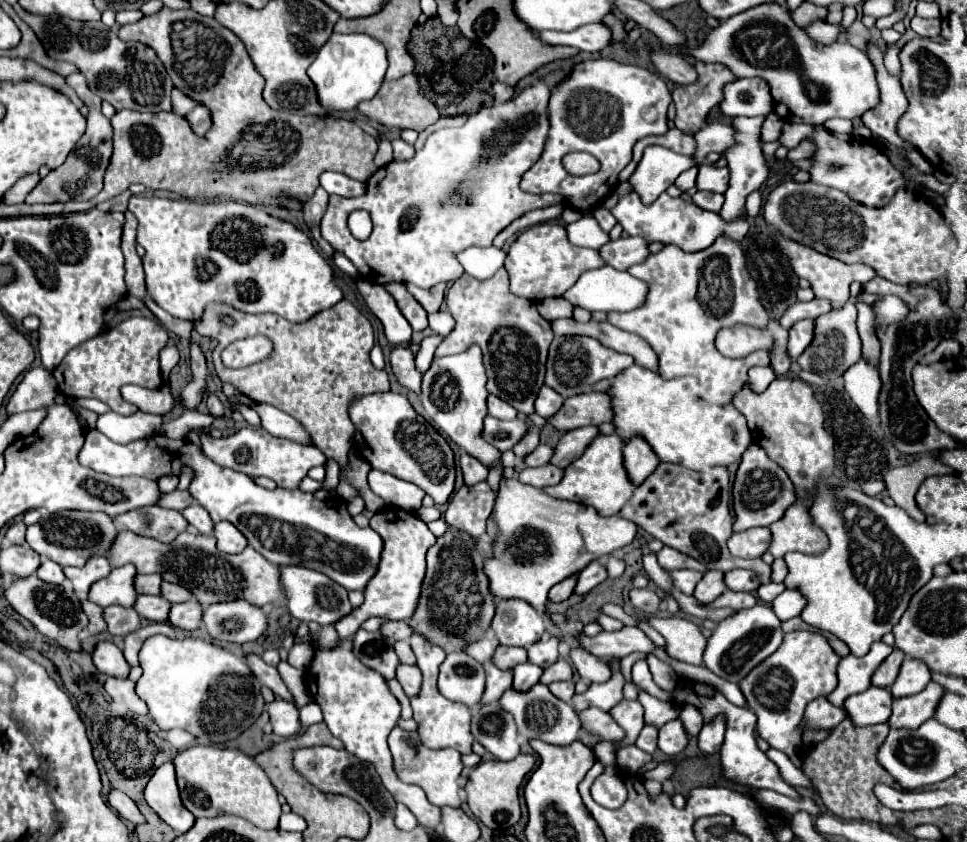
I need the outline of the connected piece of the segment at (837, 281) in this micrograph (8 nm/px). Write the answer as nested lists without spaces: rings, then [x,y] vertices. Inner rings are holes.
[[[773,232],[773,240],[775,240],[777,248],[781,248],[781,252],[785,252],[785,256],[787,256],[791,268],[793,268],[793,274],[797,274],[799,278],[809,280],[811,290],[815,292],[815,296],[817,298],[829,298],[833,302],[833,308],[841,308],[847,302],[851,282],[869,282],[871,278],[875,278],[873,268],[869,268],[867,264],[851,264],[849,266],[849,264],[833,260],[833,258],[821,254],[821,252],[815,252],[813,248],[797,244],[797,242],[789,240],[787,236],[781,236],[779,232]]]

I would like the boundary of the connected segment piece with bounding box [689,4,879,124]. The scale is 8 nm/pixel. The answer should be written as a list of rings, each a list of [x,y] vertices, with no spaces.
[[[759,4],[757,8],[749,8],[747,12],[741,12],[741,14],[737,14],[737,16],[731,16],[727,22],[725,22],[725,20],[719,22],[719,26],[713,28],[713,30],[705,36],[703,44],[701,44],[699,48],[695,48],[695,50],[689,50],[689,54],[691,54],[695,60],[699,60],[699,62],[705,62],[705,64],[721,64],[721,66],[725,66],[725,68],[729,68],[737,78],[753,78],[753,76],[763,78],[763,80],[769,84],[771,96],[773,96],[773,100],[775,100],[775,114],[777,114],[779,118],[787,118],[789,122],[823,124],[825,120],[835,118],[835,116],[853,120],[853,118],[859,118],[859,116],[861,116],[863,112],[867,112],[869,108],[877,106],[877,102],[879,102],[879,90],[877,90],[877,82],[875,82],[875,70],[873,70],[873,66],[869,64],[867,54],[865,54],[863,50],[851,46],[849,42],[839,42],[839,40],[837,40],[837,42],[825,46],[825,44],[821,44],[821,42],[817,42],[817,40],[811,40],[811,38],[807,36],[805,28],[801,28],[801,26],[797,26],[797,24],[793,22],[791,12],[789,12],[789,8],[785,8],[785,4]]]

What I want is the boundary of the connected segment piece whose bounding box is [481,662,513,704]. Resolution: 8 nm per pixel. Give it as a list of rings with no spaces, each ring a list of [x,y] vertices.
[[[485,662],[483,666],[487,666],[487,686],[485,686],[485,692],[481,696],[481,704],[493,704],[501,698],[501,694],[505,690],[511,688],[513,674],[511,672],[501,672],[491,662]]]

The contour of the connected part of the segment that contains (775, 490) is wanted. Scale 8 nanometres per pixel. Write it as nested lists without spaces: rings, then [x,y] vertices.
[[[749,444],[749,448],[743,452],[735,484],[733,484],[733,508],[735,508],[735,532],[743,532],[747,528],[757,526],[771,526],[773,522],[781,520],[785,516],[785,510],[793,506],[797,500],[793,482],[789,476],[767,456],[763,448],[757,444]]]

